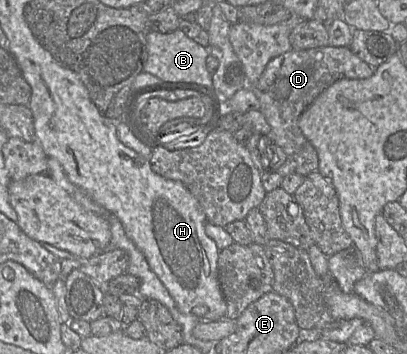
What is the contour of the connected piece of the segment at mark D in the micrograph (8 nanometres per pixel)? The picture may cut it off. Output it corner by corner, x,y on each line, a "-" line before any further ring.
325,46
294,50
269,61
261,77
254,84
247,84
260,102
260,111
271,127
271,137
287,156
297,163
296,173
307,176
319,167
314,146
302,133
298,120
303,111
326,88
339,79
367,79
375,68
356,56
349,47

